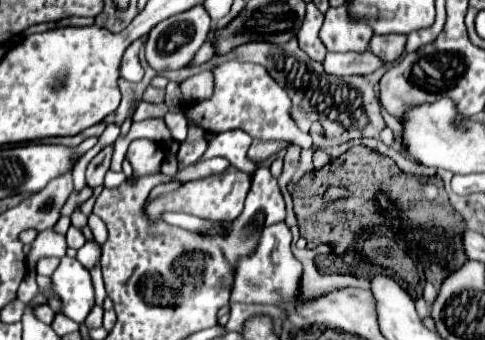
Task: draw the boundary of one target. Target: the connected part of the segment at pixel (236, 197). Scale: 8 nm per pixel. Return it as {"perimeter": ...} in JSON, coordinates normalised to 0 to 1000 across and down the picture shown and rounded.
{"perimeter":[[[472,491],[460,515],[435,515],[435,521],[423,521],[423,526],[386,532],[365,562],[348,568],[348,574],[324,579],[320,591],[311,591],[303,603],[303,621],[299,626],[303,626],[303,644],[307,650],[332,644],[332,632],[344,626],[344,621],[390,626],[390,632],[406,632],[406,638],[439,644],[439,650],[480,650],[501,621],[501,597],[505,597],[515,550],[518,521],[513,515],[501,515],[485,491]]]}

